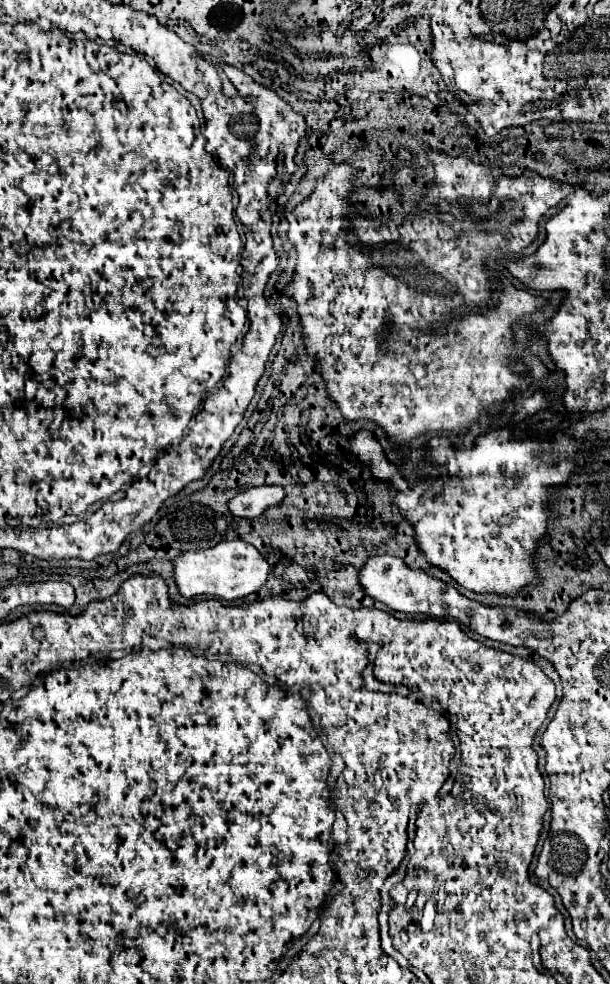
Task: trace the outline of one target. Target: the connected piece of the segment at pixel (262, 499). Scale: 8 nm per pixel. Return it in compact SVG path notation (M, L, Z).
M256 486L256 488L248 488L244 492L238 492L230 500L230 512L234 516L254 518L262 510L266 510L268 506L274 506L274 504L282 502L282 498L284 498L284 492L282 492L280 486Z

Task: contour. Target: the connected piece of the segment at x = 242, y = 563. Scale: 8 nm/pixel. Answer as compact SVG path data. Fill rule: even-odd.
M242 540L220 542L214 548L198 552L180 552L174 560L174 580L178 592L184 598L210 594L214 598L236 600L258 592L258 588L266 582L266 578L268 578L268 562L252 544Z

